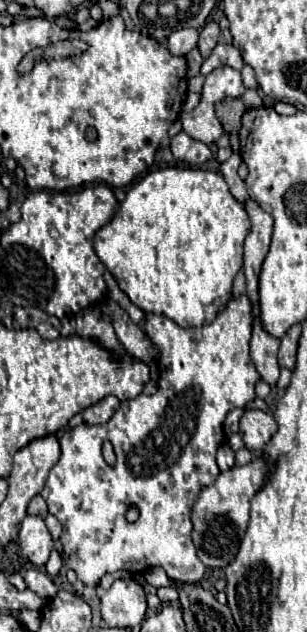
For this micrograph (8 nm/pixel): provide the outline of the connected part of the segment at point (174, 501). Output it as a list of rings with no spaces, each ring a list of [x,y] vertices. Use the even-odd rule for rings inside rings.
[[[239,295],[239,297],[231,297],[229,303],[223,307],[223,311],[217,313],[215,321],[209,323],[209,325],[201,325],[201,327],[179,327],[175,321],[167,319],[165,315],[153,315],[149,313],[145,317],[145,333],[151,337],[151,341],[159,347],[161,351],[161,379],[159,379],[159,389],[155,395],[149,395],[145,397],[143,393],[131,401],[123,401],[121,407],[115,411],[115,415],[105,423],[105,425],[95,425],[95,427],[89,427],[89,425],[79,425],[75,427],[73,431],[61,431],[59,433],[59,445],[61,445],[61,457],[59,461],[53,465],[53,469],[49,471],[49,477],[45,481],[45,487],[41,491],[41,497],[45,499],[47,507],[49,507],[49,513],[55,515],[59,519],[59,523],[63,525],[63,533],[61,533],[61,543],[63,543],[63,563],[73,569],[77,573],[77,577],[85,583],[85,585],[97,585],[99,579],[105,575],[105,573],[113,573],[113,571],[119,571],[119,569],[127,569],[129,573],[143,573],[145,569],[149,567],[163,567],[169,575],[171,581],[179,581],[179,583],[197,583],[203,579],[205,575],[205,565],[199,561],[197,553],[195,553],[195,545],[191,541],[191,503],[195,501],[195,495],[201,491],[201,487],[205,485],[211,485],[217,475],[219,475],[219,467],[215,463],[215,451],[217,447],[223,443],[223,421],[227,417],[227,413],[235,407],[245,407],[249,401],[255,399],[255,383],[259,381],[259,373],[249,357],[249,341],[251,341],[251,329],[253,329],[253,305],[251,305],[251,299],[247,295]],[[109,439],[113,443],[113,449],[115,449],[115,455],[117,455],[117,463],[115,465],[107,465],[103,461],[103,455],[101,455],[101,443]],[[129,505],[137,505],[139,507],[139,519],[137,523],[127,523],[125,519],[125,509]]]

